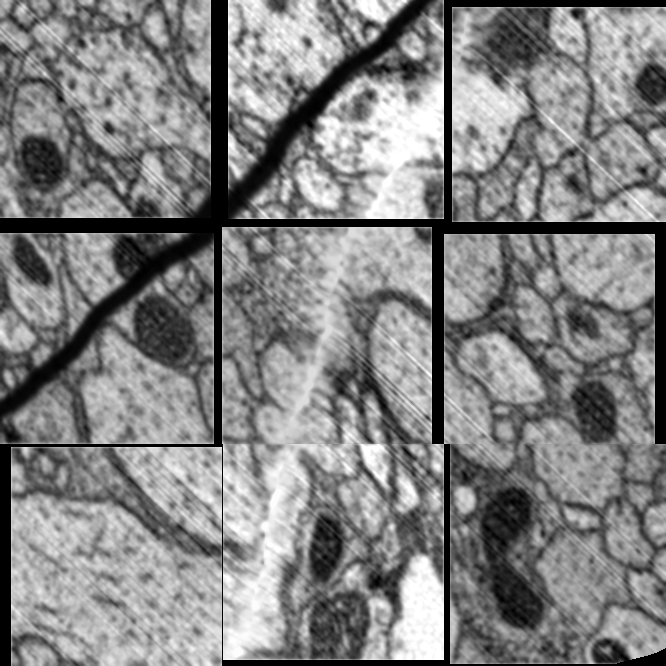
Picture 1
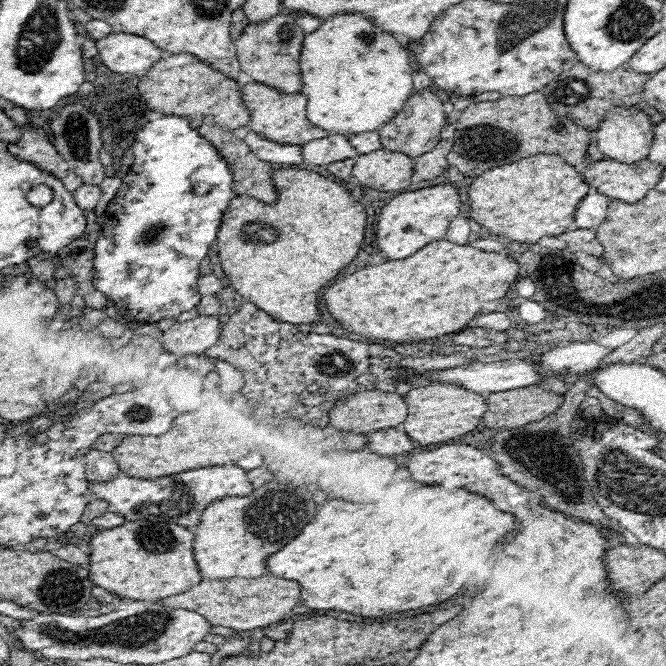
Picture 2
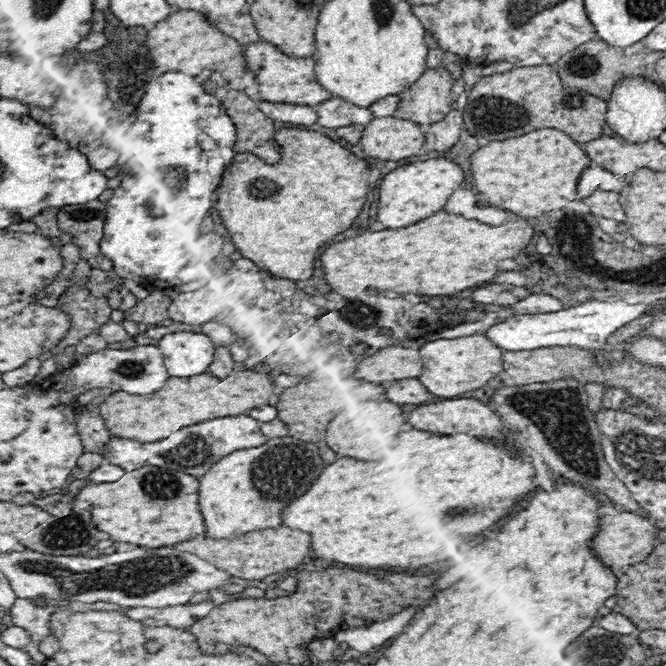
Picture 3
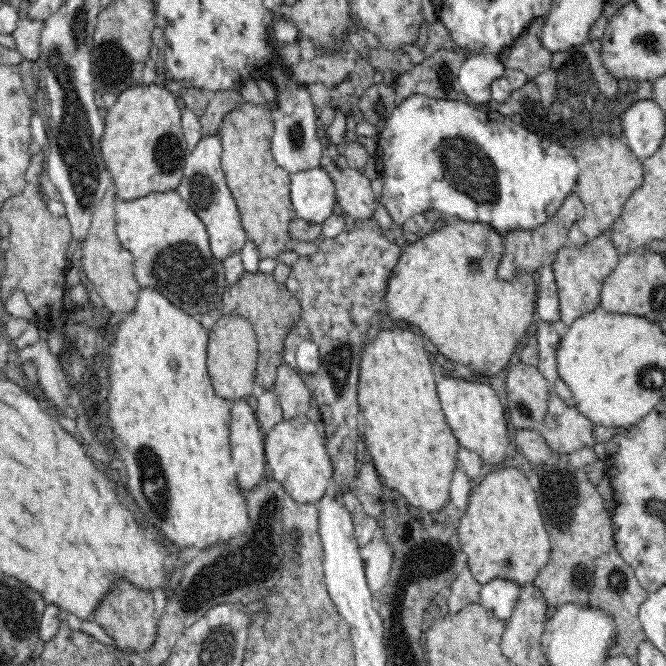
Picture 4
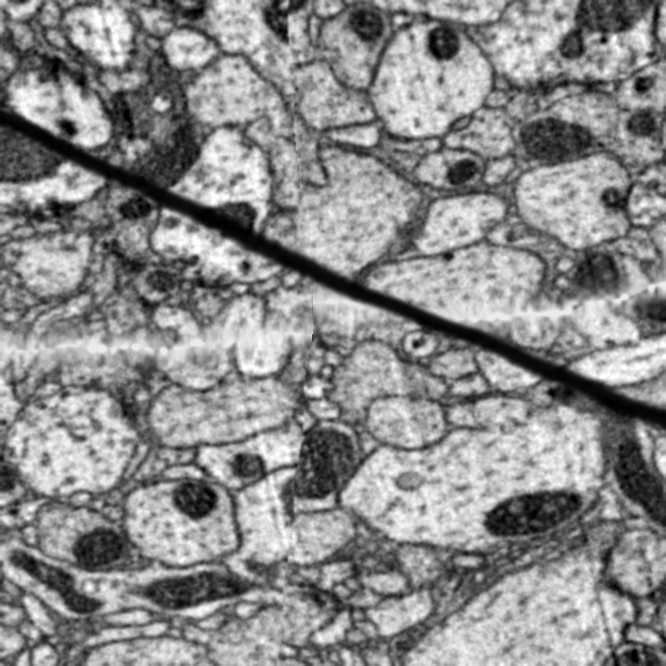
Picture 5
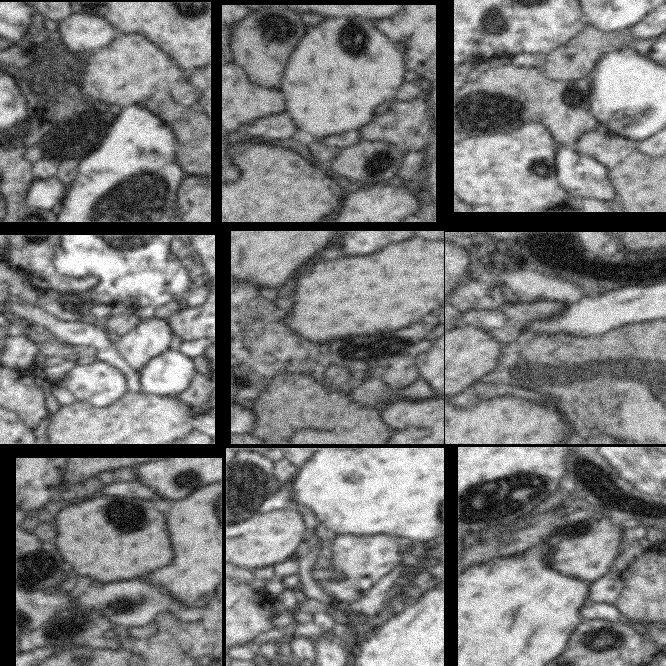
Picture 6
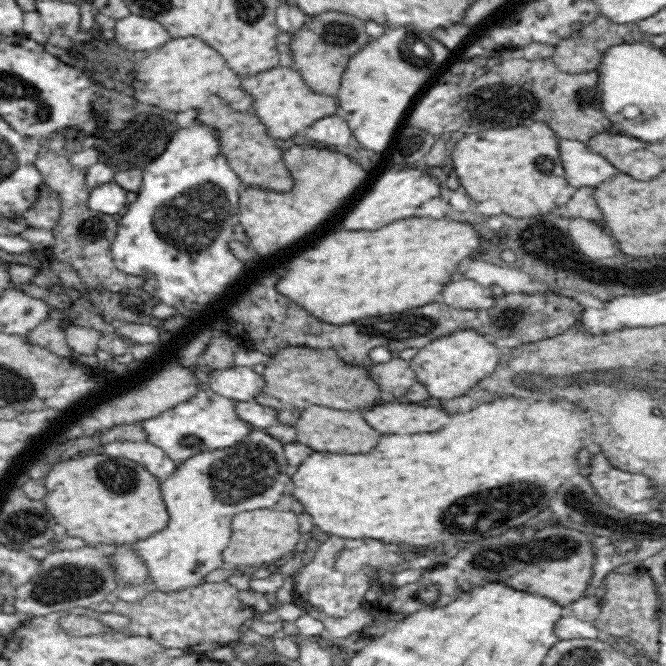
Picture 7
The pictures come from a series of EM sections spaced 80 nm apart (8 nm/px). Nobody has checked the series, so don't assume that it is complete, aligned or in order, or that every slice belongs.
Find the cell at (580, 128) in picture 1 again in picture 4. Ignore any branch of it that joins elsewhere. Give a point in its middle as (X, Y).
(608, 172)

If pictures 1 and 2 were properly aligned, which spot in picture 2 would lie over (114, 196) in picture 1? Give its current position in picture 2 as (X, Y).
(113, 530)

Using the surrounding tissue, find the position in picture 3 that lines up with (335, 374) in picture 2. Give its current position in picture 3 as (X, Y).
(352, 323)

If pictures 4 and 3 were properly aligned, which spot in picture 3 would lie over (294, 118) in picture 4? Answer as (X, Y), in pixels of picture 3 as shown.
(111, 370)

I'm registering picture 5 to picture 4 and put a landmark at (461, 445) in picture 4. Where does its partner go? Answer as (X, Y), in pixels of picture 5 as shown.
(491, 233)

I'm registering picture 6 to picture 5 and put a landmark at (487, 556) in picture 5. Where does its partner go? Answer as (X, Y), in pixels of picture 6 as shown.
(436, 545)

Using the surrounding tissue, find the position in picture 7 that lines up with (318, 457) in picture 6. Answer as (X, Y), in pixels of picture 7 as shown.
(310, 461)

